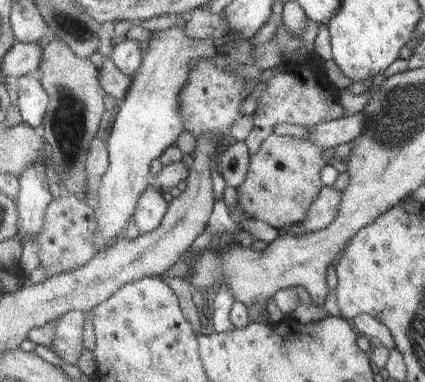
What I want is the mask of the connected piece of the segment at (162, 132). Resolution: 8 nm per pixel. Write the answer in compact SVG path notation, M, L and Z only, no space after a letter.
M184 25L154 31L153 34L153 39L149 40L149 49L143 52L140 68L132 76L133 81L126 98L119 103L111 134L106 140L111 165L100 180L95 210L100 225L97 245L101 250L122 235L128 220L135 216L140 197L153 186L150 174L152 160L160 158L170 146L176 145L180 134L187 130L182 118L182 94L187 88L191 62L216 53L214 41L190 38Z

